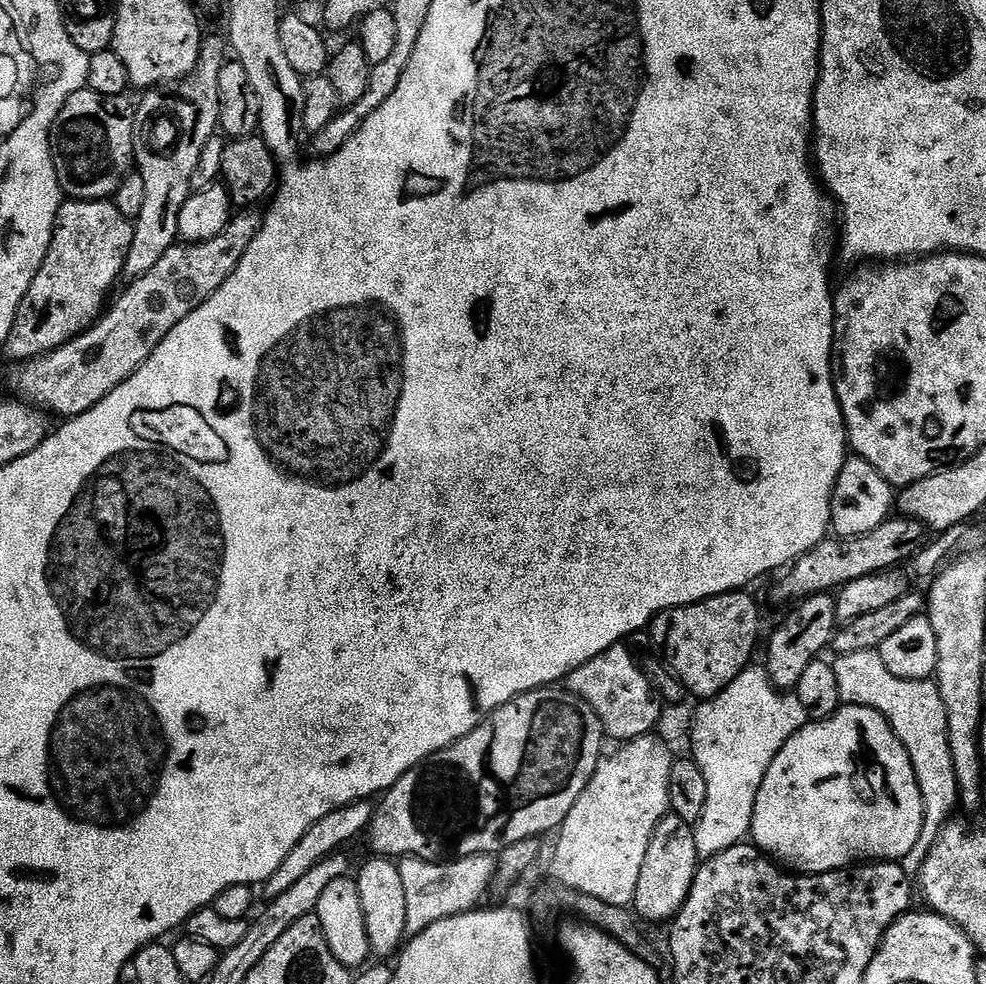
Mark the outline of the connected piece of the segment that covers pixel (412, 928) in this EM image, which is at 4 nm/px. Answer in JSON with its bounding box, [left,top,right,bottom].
[399,855,496,937]

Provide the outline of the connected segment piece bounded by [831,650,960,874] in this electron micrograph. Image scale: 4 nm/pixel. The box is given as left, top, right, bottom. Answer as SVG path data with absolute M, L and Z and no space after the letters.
M862 650L862 654L836 656L831 661L831 666L834 678L838 678L841 701L845 705L862 706L882 714L894 730L898 742L902 742L906 754L910 754L910 762L914 766L918 790L924 803L924 825L918 842L914 842L914 850L904 856L902 863L905 872L919 873L934 842L938 842L942 830L953 819L952 811L960 804L958 778L954 774L954 758L950 754L948 719L942 694L935 679L907 680L890 674L879 651Z

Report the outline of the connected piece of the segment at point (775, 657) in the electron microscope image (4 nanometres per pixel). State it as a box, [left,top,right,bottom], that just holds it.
[766,594,838,690]

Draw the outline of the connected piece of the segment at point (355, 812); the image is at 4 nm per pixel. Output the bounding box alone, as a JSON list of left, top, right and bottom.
[263,799,376,901]

